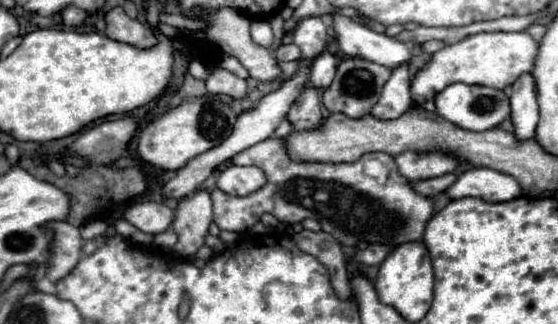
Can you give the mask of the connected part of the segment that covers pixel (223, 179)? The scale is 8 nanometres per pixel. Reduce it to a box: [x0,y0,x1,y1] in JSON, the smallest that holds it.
[218,166,266,196]

